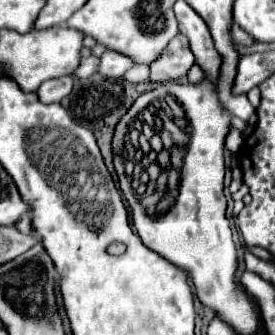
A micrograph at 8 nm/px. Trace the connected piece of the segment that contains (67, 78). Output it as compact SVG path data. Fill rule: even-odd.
M63 75L63 77L57 77L57 79L49 79L45 81L37 95L43 103L59 103L63 97L67 97L73 89L73 77L71 75Z

